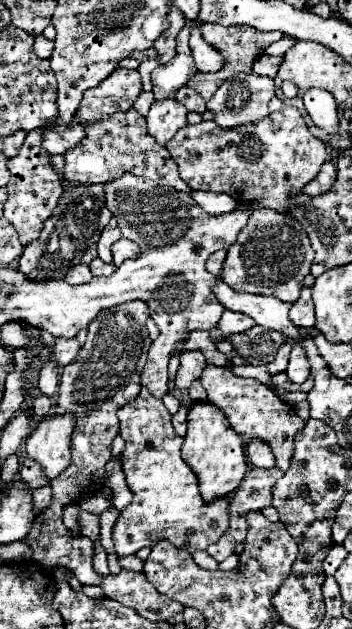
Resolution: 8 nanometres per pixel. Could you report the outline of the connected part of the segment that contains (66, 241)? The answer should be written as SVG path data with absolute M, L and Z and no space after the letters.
M68 182L64 198L54 208L50 220L44 224L44 232L38 240L28 244L18 260L18 270L34 282L64 280L66 268L76 264L90 264L96 254L96 244L104 226L110 222L112 214L106 208L104 184L76 184Z

